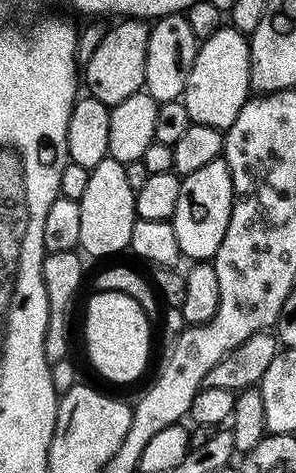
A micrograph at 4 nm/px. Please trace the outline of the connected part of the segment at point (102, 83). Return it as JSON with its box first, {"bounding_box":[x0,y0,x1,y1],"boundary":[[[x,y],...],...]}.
{"bounding_box":[83,18,150,107],"boundary":[[[128,18],[112,24],[93,57],[84,68],[83,83],[86,90],[109,107],[121,103],[129,95],[143,89],[145,55],[148,51],[150,26],[141,19]]]}

